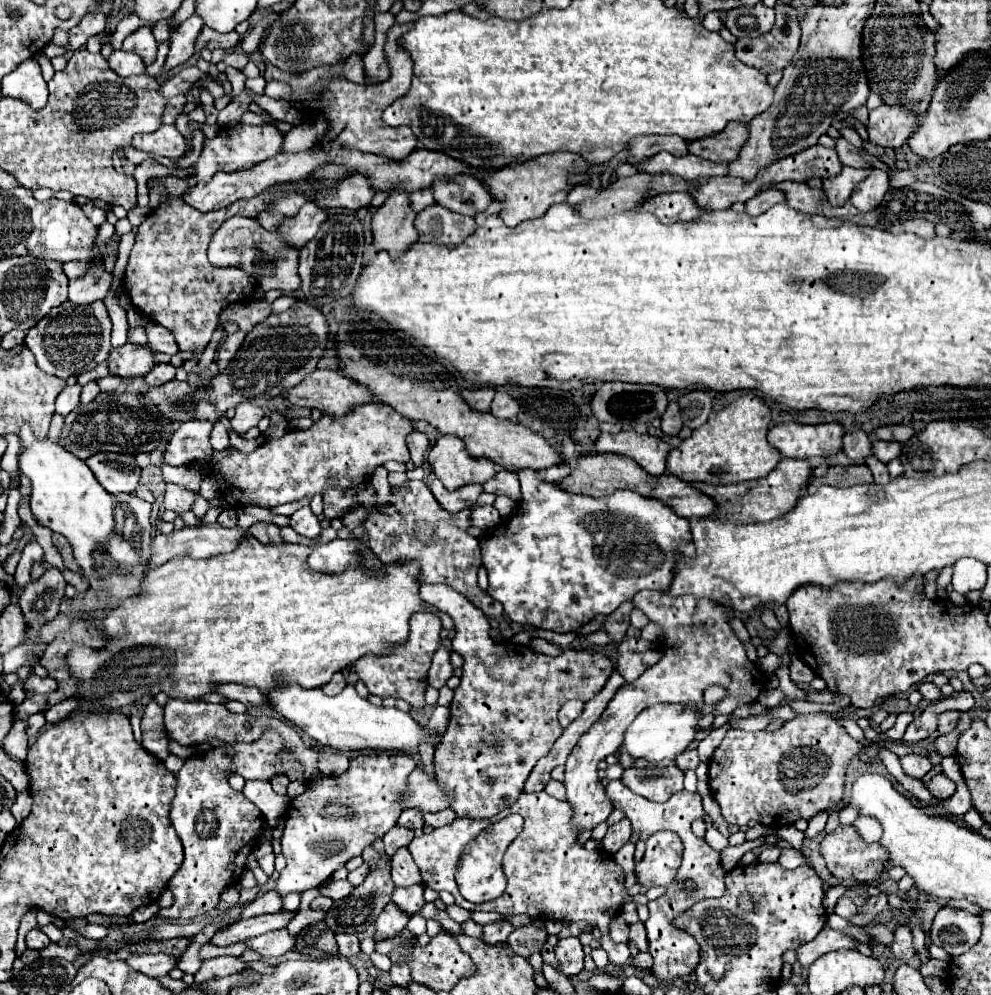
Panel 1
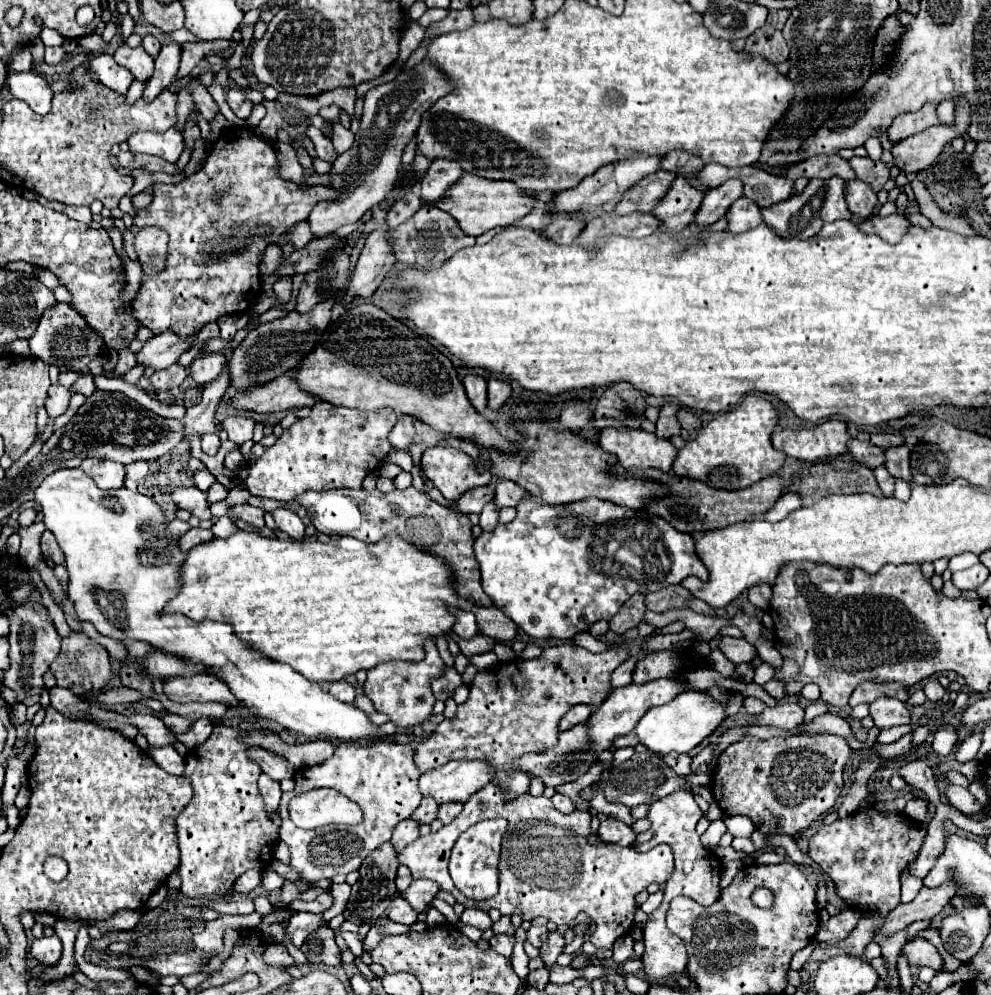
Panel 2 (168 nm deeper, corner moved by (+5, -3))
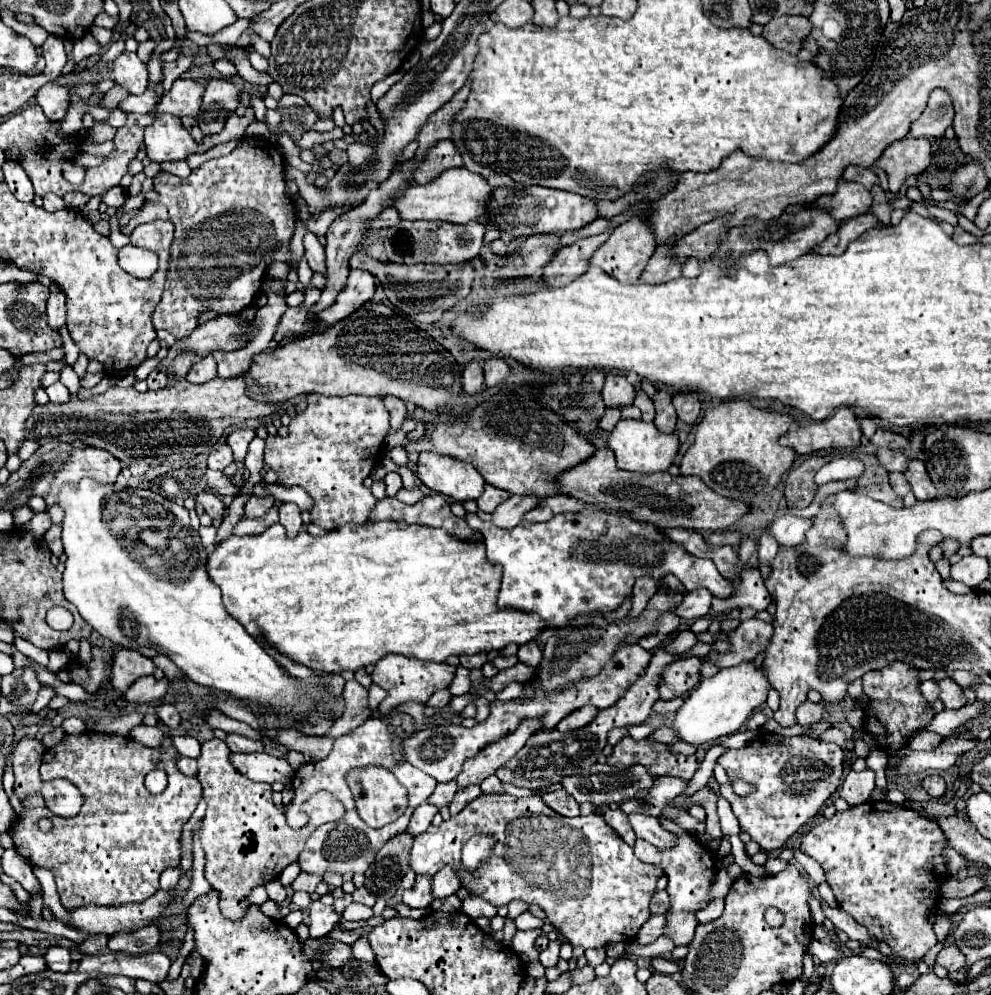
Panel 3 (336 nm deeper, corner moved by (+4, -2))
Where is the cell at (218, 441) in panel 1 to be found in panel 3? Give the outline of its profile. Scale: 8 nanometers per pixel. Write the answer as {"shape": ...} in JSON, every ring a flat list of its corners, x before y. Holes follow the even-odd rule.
{"shape":[[221,444,217,450,213,450,209,454,209,460,207,460,207,466,213,468,213,470,223,470,227,464,233,462,233,454,229,450,227,444]]}

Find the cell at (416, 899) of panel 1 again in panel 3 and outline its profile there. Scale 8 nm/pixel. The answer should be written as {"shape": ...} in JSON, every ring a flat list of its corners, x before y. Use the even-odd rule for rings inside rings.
{"shape":[[445,866,431,878,431,892,433,898,447,898,459,890,459,876,453,868]]}

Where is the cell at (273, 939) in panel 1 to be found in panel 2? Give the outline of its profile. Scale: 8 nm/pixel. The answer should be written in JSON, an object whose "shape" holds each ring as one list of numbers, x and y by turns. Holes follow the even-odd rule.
{"shape":[[294,913,290,919,290,927,288,927,288,935,292,937,294,945,300,947,304,943,304,939,316,931,320,925,326,925,322,915,312,915,312,913]]}

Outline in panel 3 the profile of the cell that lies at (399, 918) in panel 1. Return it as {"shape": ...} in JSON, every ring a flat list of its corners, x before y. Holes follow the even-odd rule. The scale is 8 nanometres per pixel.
{"shape":[[417,876,415,886,403,892,403,904,409,908,429,908,431,904,431,894,429,894,429,878]]}

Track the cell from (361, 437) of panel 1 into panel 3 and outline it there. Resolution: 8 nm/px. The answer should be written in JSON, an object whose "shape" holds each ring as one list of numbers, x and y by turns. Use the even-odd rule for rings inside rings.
{"shape":[[307,396,305,412,297,414,289,424,289,434,285,438,275,436,265,440,265,464,277,474,277,482,283,488,301,486,315,500,311,510,311,522,319,528,333,530,333,526,343,524,365,524,369,510,375,506,377,498,363,484,363,480,371,474,373,466,379,462,383,454,383,440,389,432,389,412,379,398,365,396]]}

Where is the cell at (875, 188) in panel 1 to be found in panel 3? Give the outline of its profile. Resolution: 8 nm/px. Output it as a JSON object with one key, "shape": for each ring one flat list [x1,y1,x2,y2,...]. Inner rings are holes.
{"shape":[[839,182,835,194,821,196,811,206,825,208,835,220,847,220,869,212,871,192,857,182]]}

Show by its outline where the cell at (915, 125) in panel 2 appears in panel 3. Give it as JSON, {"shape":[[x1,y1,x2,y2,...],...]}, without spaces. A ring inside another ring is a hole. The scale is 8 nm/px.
{"shape":[[933,90,929,96,929,104,925,112,911,124,909,138,937,138,943,136,945,130,953,124,953,104,945,90]]}

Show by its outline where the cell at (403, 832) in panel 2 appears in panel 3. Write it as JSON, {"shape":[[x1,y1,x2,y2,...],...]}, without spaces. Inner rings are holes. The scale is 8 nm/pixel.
{"shape":[[423,802,423,804,413,812,413,818,411,818,411,822,409,822,407,832,413,834,413,836,423,834,423,832,431,826,431,820,433,820,435,814,437,814,437,808,431,806,429,802]]}

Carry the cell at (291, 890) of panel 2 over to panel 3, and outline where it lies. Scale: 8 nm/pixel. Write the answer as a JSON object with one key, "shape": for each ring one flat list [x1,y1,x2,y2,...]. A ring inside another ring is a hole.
{"shape":[[301,872,297,878,295,878,295,882,291,884,291,888,297,892,297,890,305,890,305,892,309,892,309,894,313,894,315,892,315,886,321,882,323,878,321,876,315,876,315,874,305,874,305,872]]}

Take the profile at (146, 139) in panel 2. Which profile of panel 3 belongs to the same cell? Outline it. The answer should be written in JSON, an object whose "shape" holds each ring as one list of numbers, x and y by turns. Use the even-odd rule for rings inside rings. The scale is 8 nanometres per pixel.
{"shape":[[163,114,145,128,145,150,153,162,165,162,185,160,193,152,205,152,207,144,199,146,179,118]]}

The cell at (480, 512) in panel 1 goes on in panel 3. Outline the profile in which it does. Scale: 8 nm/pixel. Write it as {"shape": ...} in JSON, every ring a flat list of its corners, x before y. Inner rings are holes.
{"shape":[[523,494,523,496,511,496,507,498,503,504,499,504,495,508,495,512,491,514,493,516,493,524,499,526,499,528,511,528,511,526,517,526,521,522,521,516,535,508,539,500,533,496,533,494]]}

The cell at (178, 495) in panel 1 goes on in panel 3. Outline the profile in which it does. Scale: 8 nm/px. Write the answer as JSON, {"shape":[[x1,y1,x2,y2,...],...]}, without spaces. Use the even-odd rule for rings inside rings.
{"shape":[[203,492,203,494,199,494,195,500,205,508,205,512,207,512,211,518,223,518,223,514,225,514,225,504,219,500,219,496,215,496,215,494,211,494,211,492]]}

